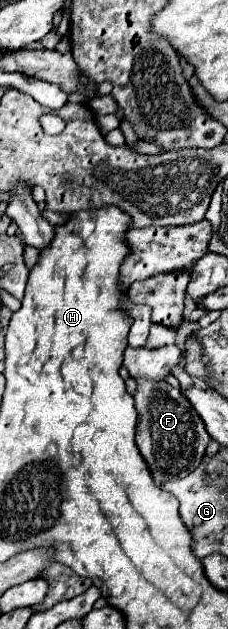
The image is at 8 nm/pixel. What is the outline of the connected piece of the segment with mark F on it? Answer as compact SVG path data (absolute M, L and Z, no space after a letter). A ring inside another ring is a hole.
M142 378L136 382L138 382L138 390L134 394L138 412L136 444L140 454L144 456L156 484L184 478L186 474L190 474L200 466L206 454L210 436L204 428L204 422L192 408L192 404L188 404L186 396L178 388L172 388L168 382L150 382Z

